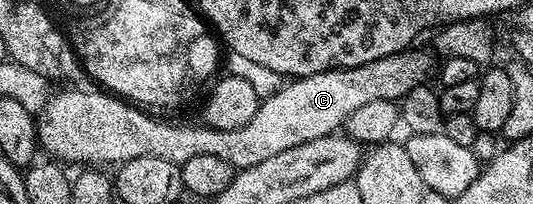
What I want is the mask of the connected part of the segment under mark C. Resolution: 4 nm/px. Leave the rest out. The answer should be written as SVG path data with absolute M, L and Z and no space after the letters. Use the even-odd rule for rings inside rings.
M414 50L398 51L394 55L368 61L368 65L340 67L337 71L295 78L282 85L274 95L263 98L256 109L256 117L252 117L252 121L248 121L248 125L240 129L218 130L205 125L181 127L178 123L161 123L158 119L149 119L146 116L149 114L141 106L131 105L127 100L115 97L105 90L62 89L59 90L62 91L59 95L58 92L51 94L40 112L40 118L37 120L38 142L41 150L50 154L47 156L65 161L67 164L121 165L132 161L132 157L164 157L164 161L181 165L192 161L192 157L220 157L220 161L228 161L228 165L235 169L260 165L260 161L268 161L268 157L276 157L276 153L284 153L284 149L292 149L313 139L335 134L345 124L349 115L356 113L356 109L361 109L371 101L385 99L400 101L410 89L425 84L429 80L430 70L434 67L434 59L426 51Z

